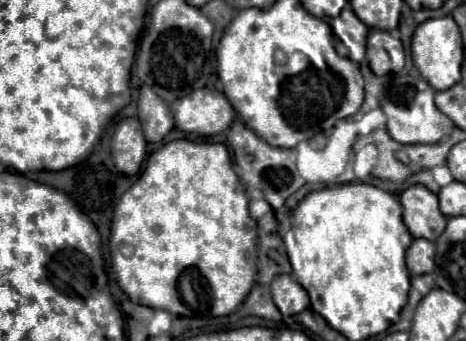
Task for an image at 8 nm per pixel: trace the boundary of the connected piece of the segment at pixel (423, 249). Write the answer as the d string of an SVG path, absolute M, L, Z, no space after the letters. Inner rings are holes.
M414 240L408 248L406 264L412 276L428 274L434 270L434 242L430 240Z

